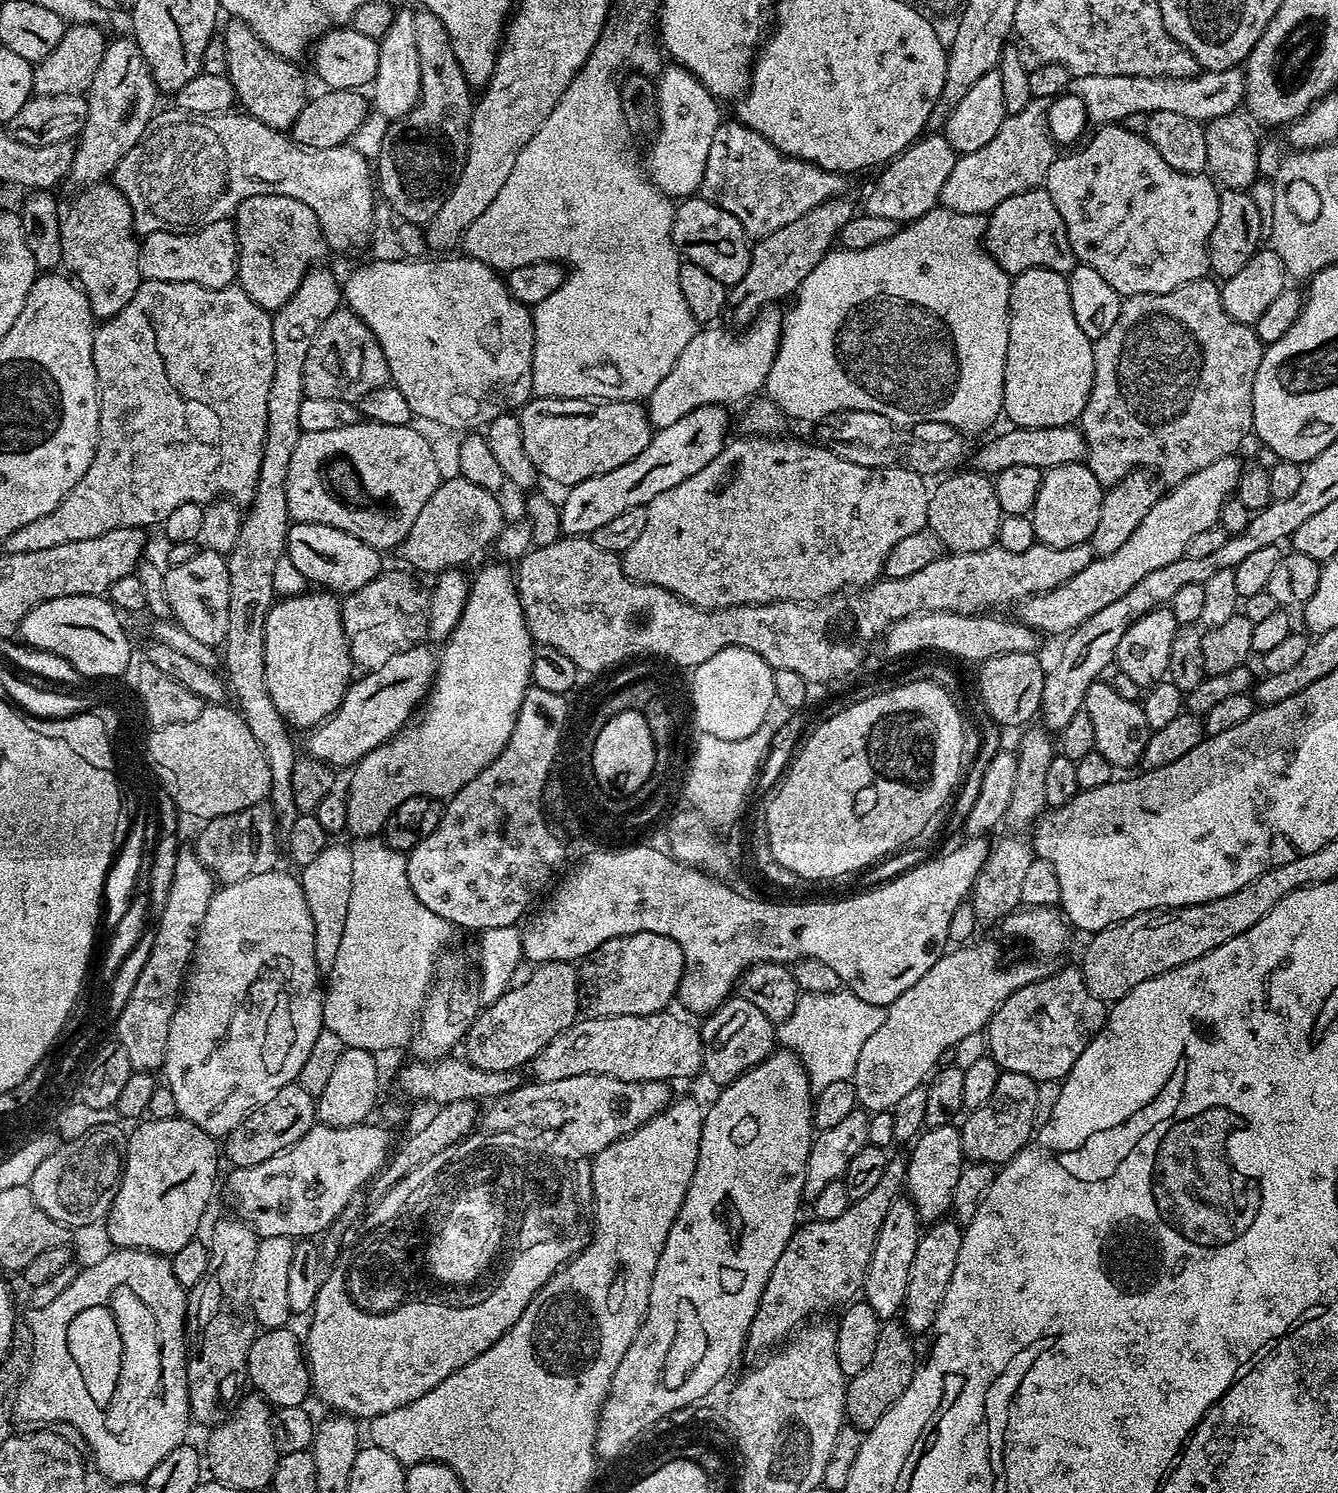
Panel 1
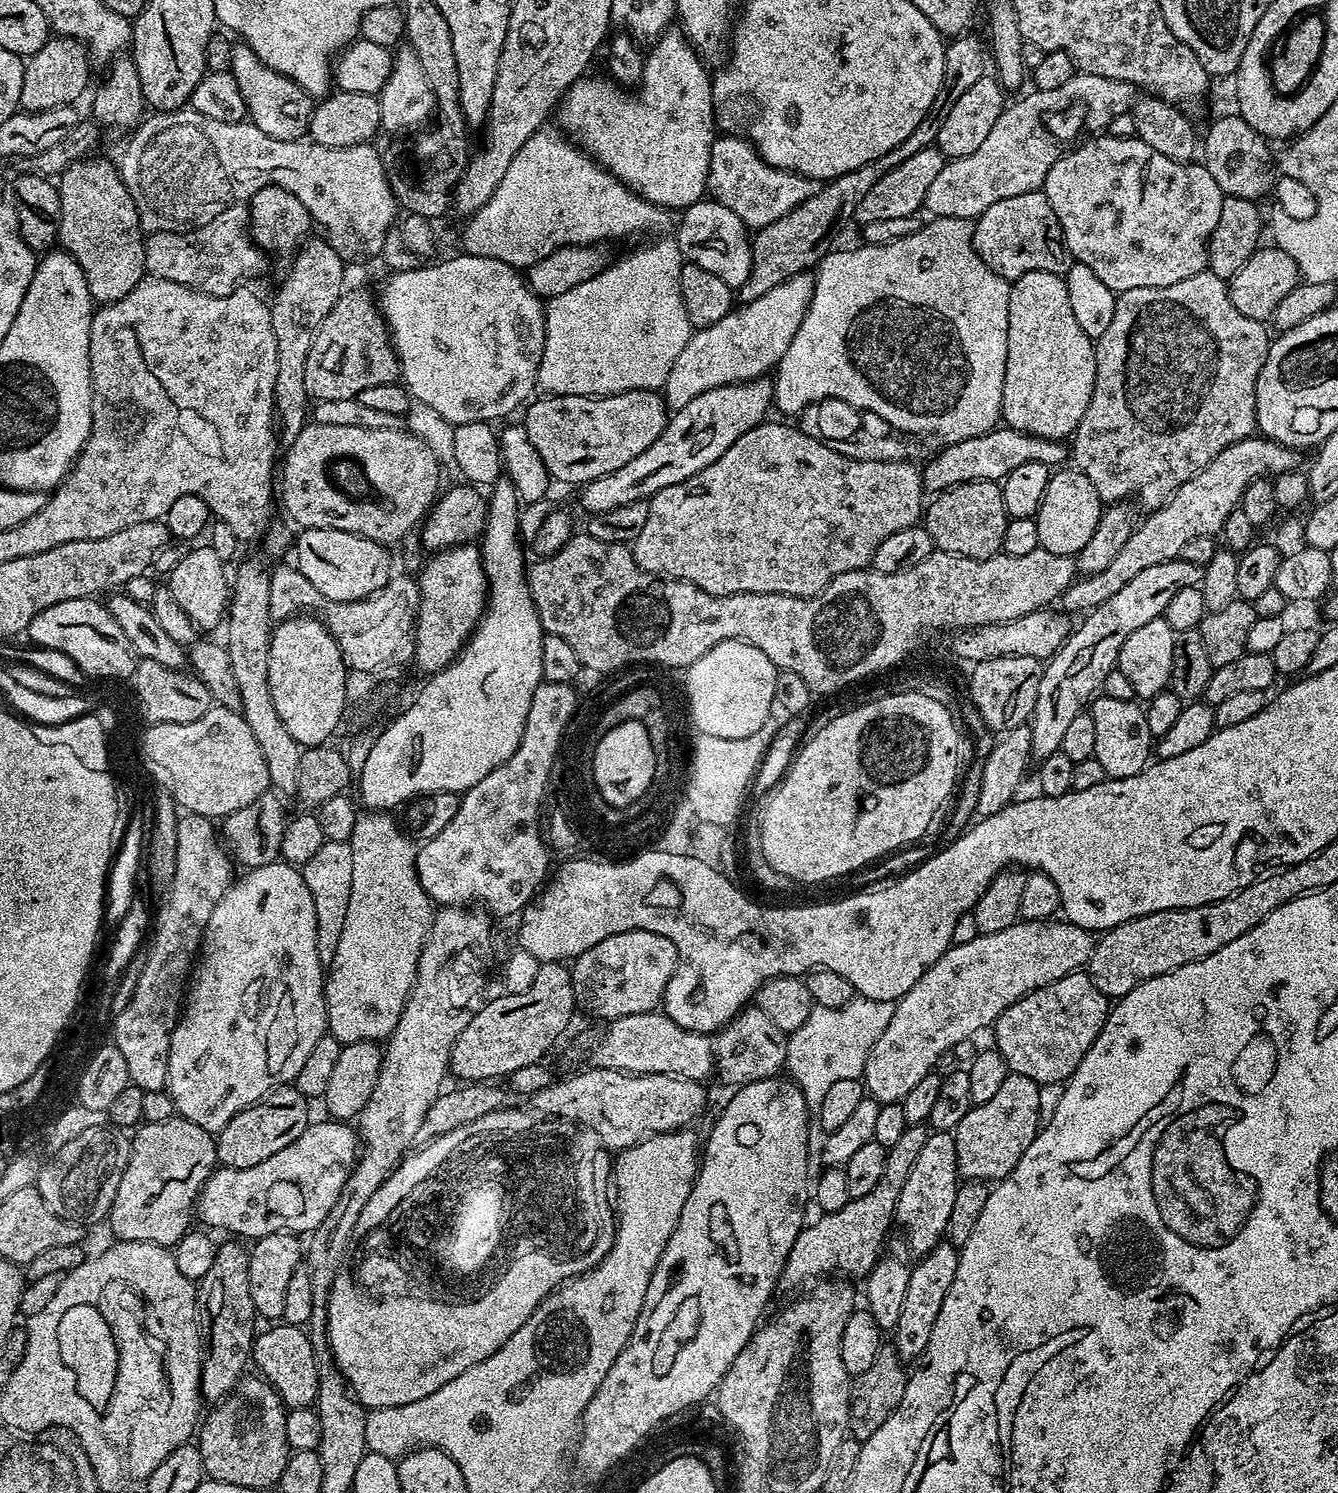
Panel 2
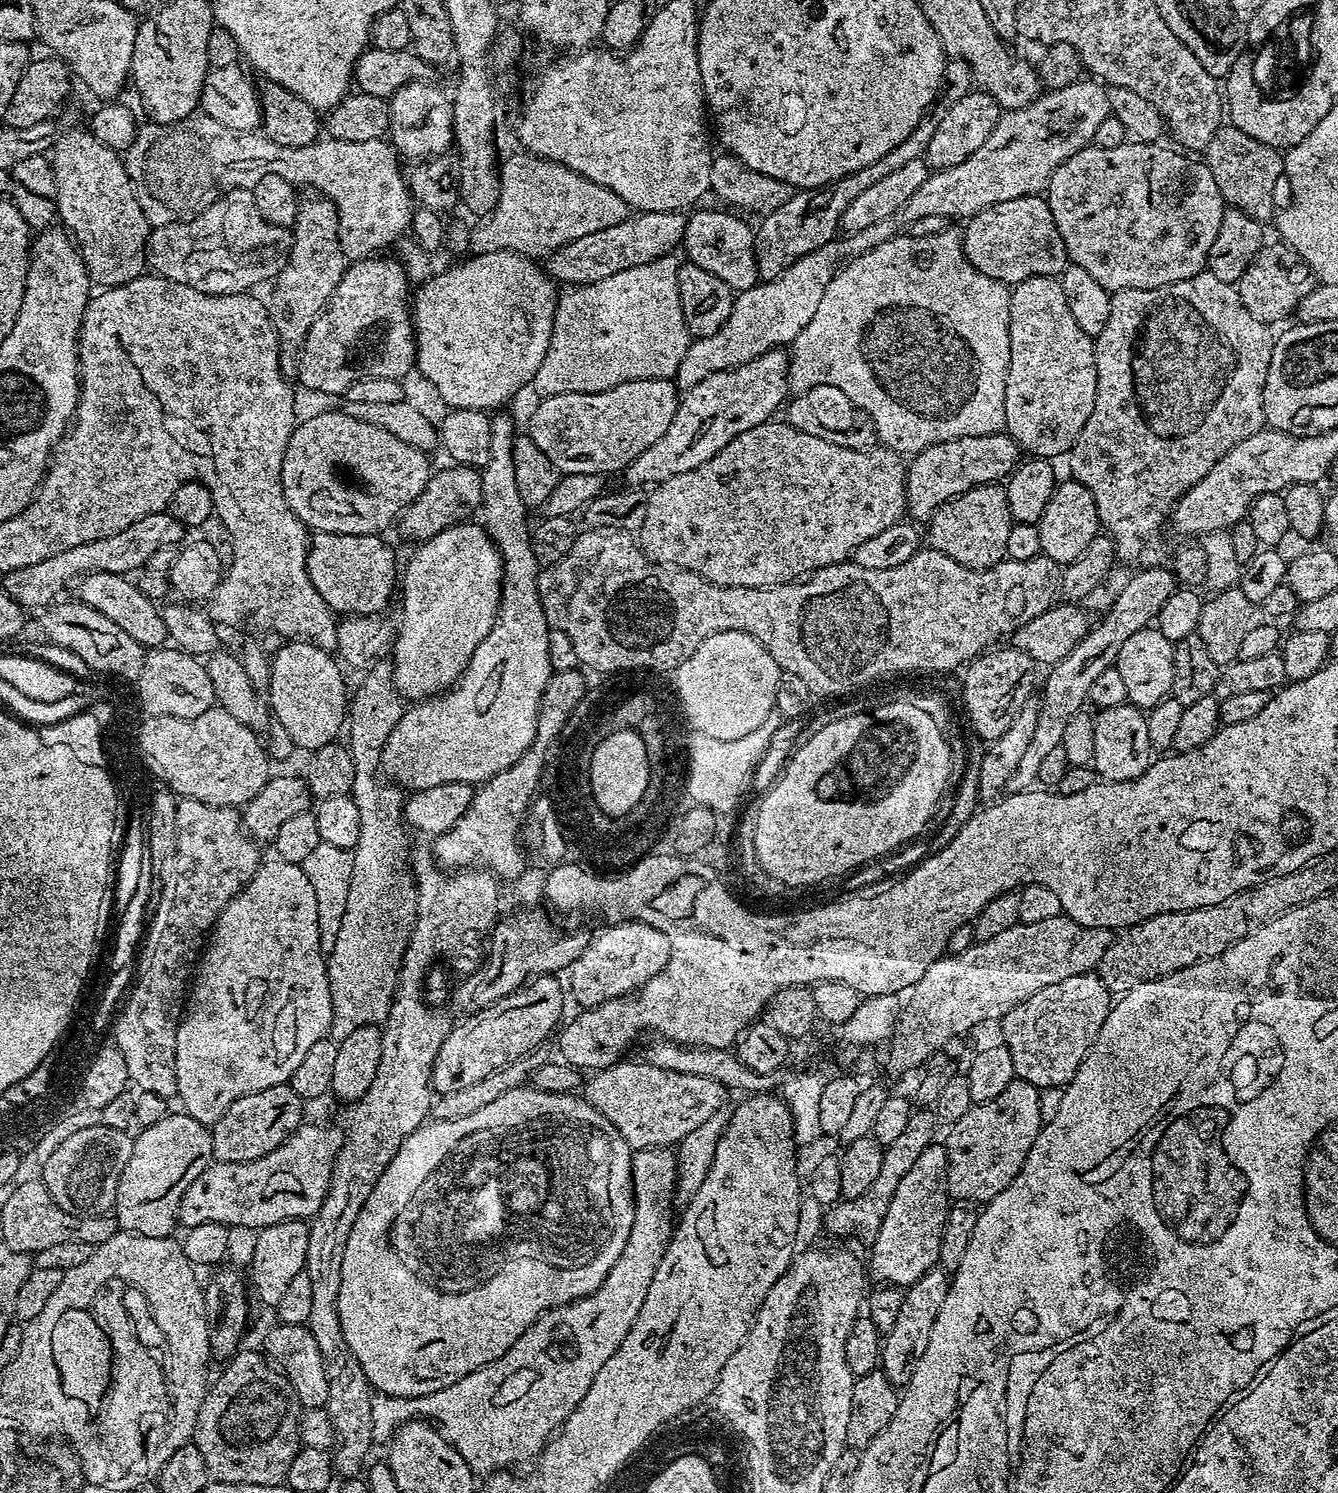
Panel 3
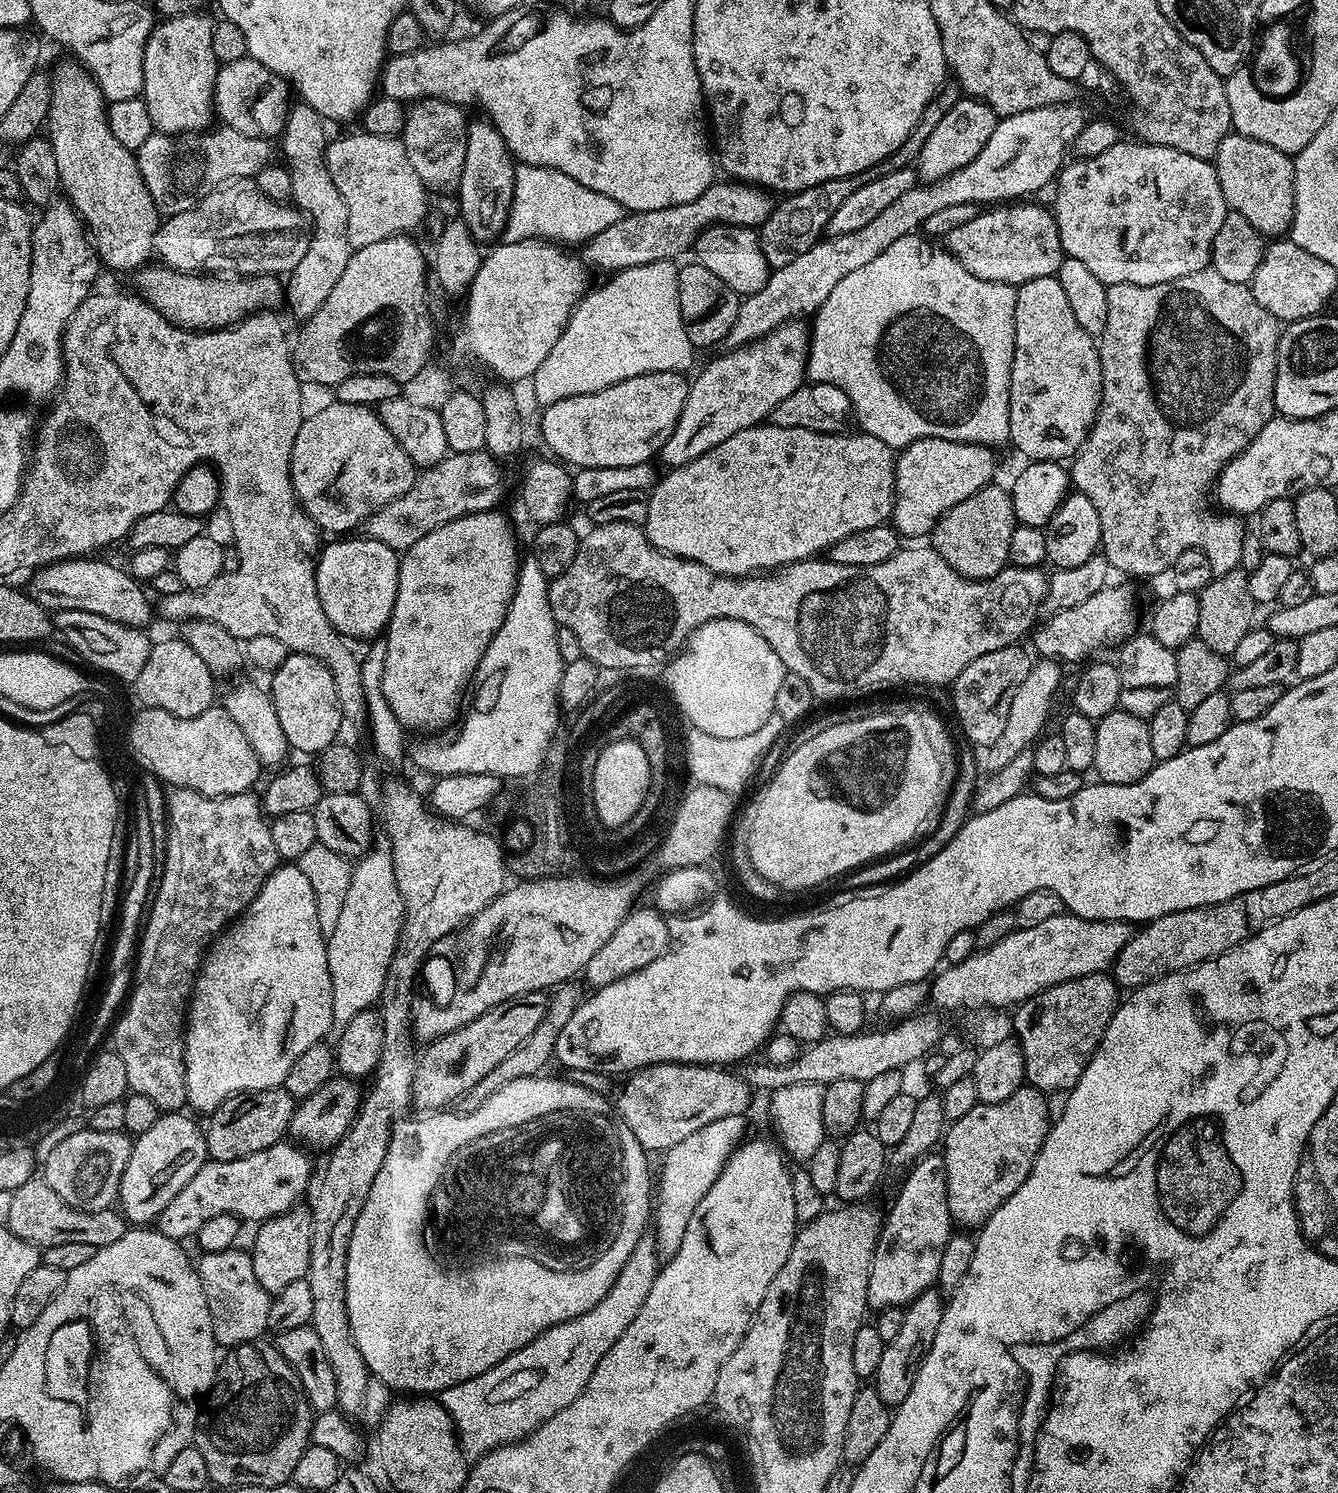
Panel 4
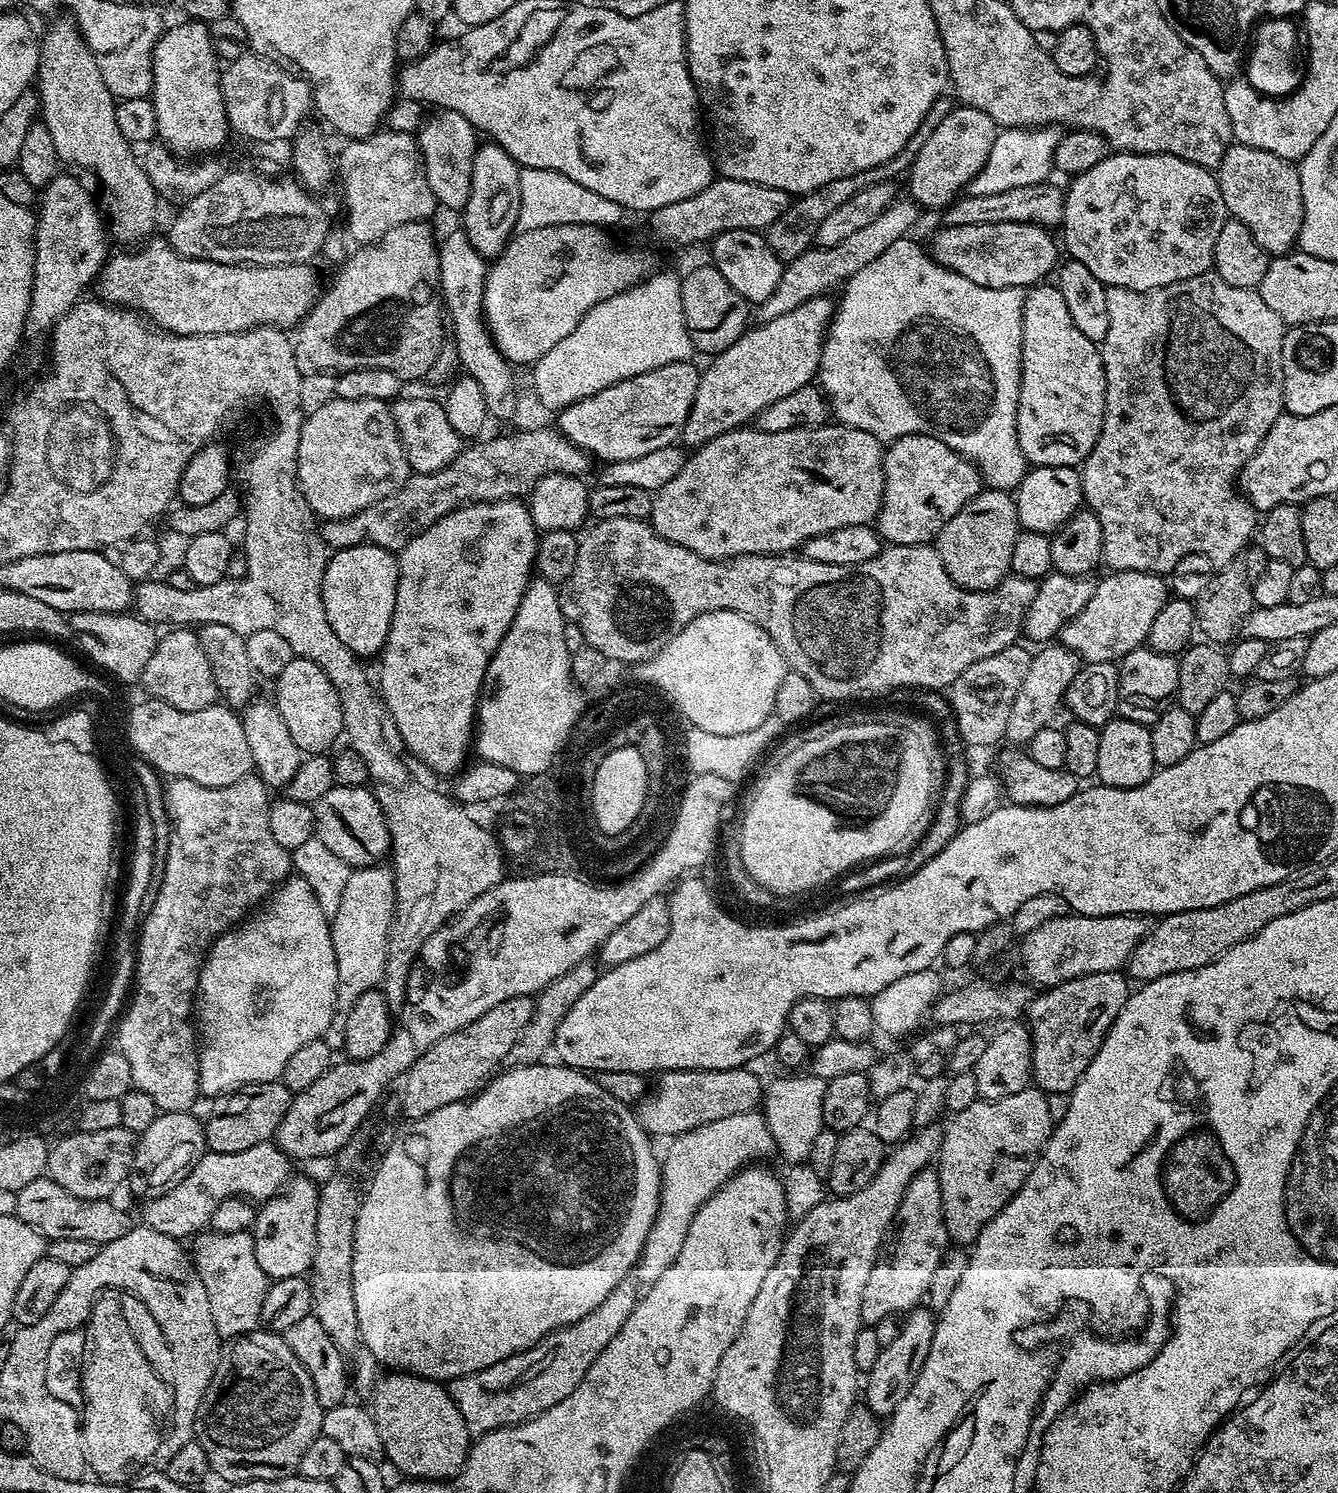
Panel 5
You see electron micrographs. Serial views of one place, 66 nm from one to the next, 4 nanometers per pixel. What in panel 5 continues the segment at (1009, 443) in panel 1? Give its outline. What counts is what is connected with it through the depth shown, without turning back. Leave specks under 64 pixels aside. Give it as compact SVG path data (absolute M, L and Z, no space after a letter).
M899 436L884 448L884 501L874 527L881 541L894 544L927 544L982 491L979 468L937 436Z

